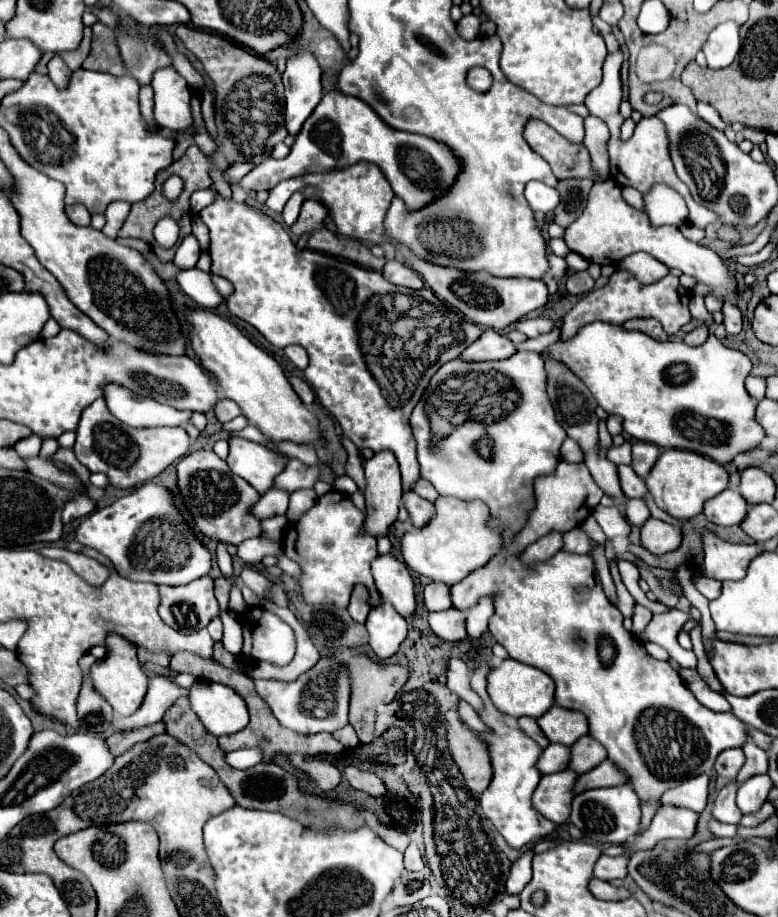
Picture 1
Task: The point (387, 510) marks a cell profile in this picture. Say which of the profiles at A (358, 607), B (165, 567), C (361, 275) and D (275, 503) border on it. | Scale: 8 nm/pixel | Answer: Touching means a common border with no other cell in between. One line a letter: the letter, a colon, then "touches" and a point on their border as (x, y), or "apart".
A: apart
B: apart
C: touches (396, 461)
D: apart

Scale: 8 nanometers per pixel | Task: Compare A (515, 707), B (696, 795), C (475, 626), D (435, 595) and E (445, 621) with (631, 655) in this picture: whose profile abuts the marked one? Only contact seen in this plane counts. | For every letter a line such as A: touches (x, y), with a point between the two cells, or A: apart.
A: touches (542, 671)
B: touches (682, 783)
C: touches (493, 608)
D: touches (451, 596)
E: touches (458, 608)

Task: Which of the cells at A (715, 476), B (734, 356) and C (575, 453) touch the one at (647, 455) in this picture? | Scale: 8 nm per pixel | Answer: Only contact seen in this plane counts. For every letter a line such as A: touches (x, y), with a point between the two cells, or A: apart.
A: touches (653, 465)
B: touches (650, 443)
C: apart

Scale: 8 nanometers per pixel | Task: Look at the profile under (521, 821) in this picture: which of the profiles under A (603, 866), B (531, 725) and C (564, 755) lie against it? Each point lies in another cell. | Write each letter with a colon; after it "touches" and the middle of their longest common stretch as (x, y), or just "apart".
A: apart
B: touches (528, 735)
C: touches (537, 763)

